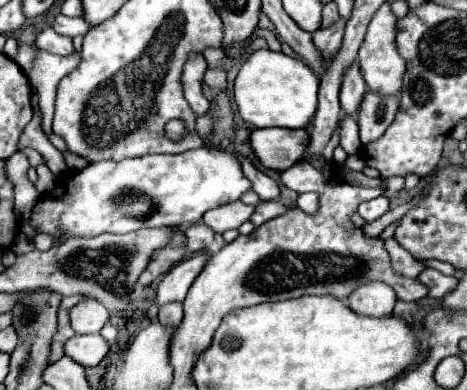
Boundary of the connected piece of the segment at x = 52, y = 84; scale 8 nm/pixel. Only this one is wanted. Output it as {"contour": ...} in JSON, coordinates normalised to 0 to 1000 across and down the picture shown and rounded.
{"contour":[[[77,126],[73,167],[64,177],[64,213],[81,238],[81,269],[90,290],[90,326],[99,341],[107,341],[111,321],[111,290],[116,290],[116,244],[124,208],[154,182],[171,156],[171,141],[146,141],[146,146],[120,146],[111,136],[94,136],[90,126]]]}

